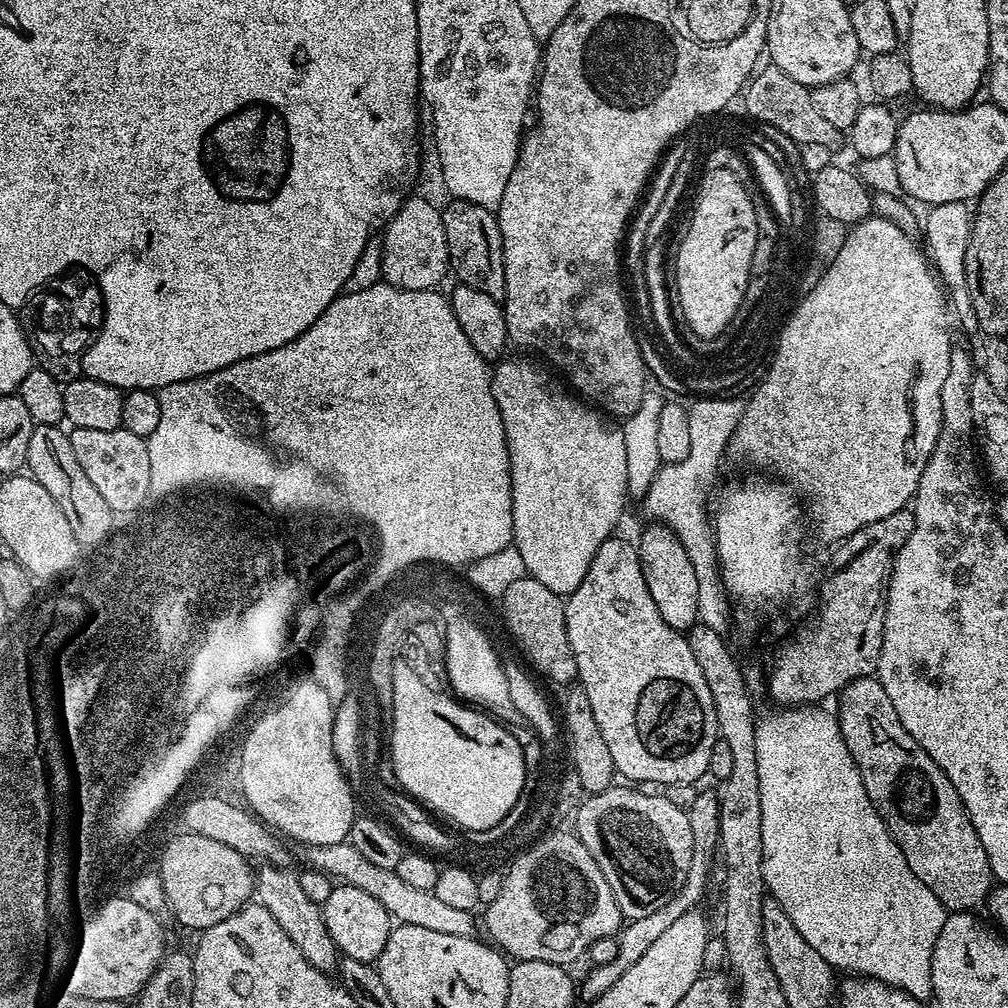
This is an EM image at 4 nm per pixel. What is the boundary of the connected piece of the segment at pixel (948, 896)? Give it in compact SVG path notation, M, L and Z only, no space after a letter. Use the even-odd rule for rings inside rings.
M864 676L850 681L838 693L840 700L840 733L846 742L846 750L850 750L850 758L858 766L858 774L862 774L862 786L866 786L866 794L870 802L878 810L882 822L890 830L894 842L906 854L906 862L910 862L910 870L934 890L938 902L948 909L949 913L972 912L983 905L988 893L994 887L994 877L990 870L990 862L986 858L986 850L982 850L982 842L978 842L978 834L966 814L966 806L962 806L962 798L958 798L958 790L950 786L950 778L942 774L942 770L906 734L906 726L898 719L898 713L890 702L890 694L882 690L880 681L872 676Z

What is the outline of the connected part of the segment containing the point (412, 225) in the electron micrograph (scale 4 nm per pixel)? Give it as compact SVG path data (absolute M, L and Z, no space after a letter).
M415 203L408 204L408 208L399 216L399 220L391 228L384 228L384 253L380 256L380 272L383 283L393 284L395 288L402 290L436 290L441 287L444 275L449 275L450 261L448 259L448 247L444 233L441 232L440 220L436 217L436 212L428 207L428 204Z

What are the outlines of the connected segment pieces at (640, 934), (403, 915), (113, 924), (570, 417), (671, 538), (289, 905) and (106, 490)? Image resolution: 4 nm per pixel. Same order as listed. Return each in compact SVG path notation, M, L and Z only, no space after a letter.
M701 789L694 800L694 805L687 809L690 818L691 834L693 835L693 845L691 846L690 868L687 870L686 882L677 890L672 897L667 900L657 912L645 912L642 918L637 920L628 920L621 927L618 933L618 954L614 958L614 962L606 962L605 964L596 964L593 972L584 980L584 988L582 984L582 996L585 1001L591 1002L602 994L606 994L606 990L610 990L610 986L614 986L614 982L618 982L618 978L622 978L622 974L626 974L626 970L630 970L630 966L634 966L634 962L638 962L638 958L642 958L642 954L646 954L646 950L650 950L650 946L654 942L658 942L658 938L662 938L662 933L671 926L673 922L678 922L678 918L682 918L682 914L695 911L703 900L712 870L712 862L715 863L716 853L719 849L720 831L718 824L720 822L720 799L719 793L713 789Z
M351 842L335 844L334 846L307 845L303 849L304 860L312 868L321 868L339 880L339 883L358 886L358 890L366 890L373 898L378 898L382 906L386 906L393 921L409 924L410 926L423 926L426 930L434 930L437 934L454 934L455 936L475 937L478 932L478 920L475 915L466 910L443 904L435 890L417 890L414 886L402 882L394 870L382 870L382 866L374 866L374 862L366 862L358 850L354 850Z
M127 895L105 899L94 916L80 924L76 957L68 968L67 991L85 998L131 1001L166 955L164 936L156 920L159 920L157 913L138 906Z
M503 360L491 369L490 375L494 402L502 414L508 443L514 546L522 554L527 575L554 590L554 594L567 598L582 586L582 578L586 578L598 546L615 533L612 531L624 512L624 500L629 499L624 429L617 425L615 428L603 411L589 406L563 383L560 385L547 367L539 368L532 360Z
M659 522L649 525L638 539L642 578L646 578L650 598L654 598L654 606L658 606L658 614L662 614L666 626L675 632L687 633L698 620L698 577L694 574L694 565L673 528Z
M264 866L255 873L256 887L255 895L258 897L258 903L263 908L270 910L274 914L274 922L286 930L286 938L298 946L302 958L314 966L314 970L335 973L338 968L338 949L334 938L330 938L330 930L326 930L324 913L321 905L312 901L310 893L304 889L304 884L289 869L284 866Z
M118 427L114 430L82 430L72 428L68 432L70 450L74 450L74 458L78 458L78 466L86 473L86 478L90 478L91 484L102 494L106 506L110 506L113 513L134 512L139 513L145 507L144 499L150 496L152 487L150 486L150 450L145 437L138 434L130 434L130 430Z

